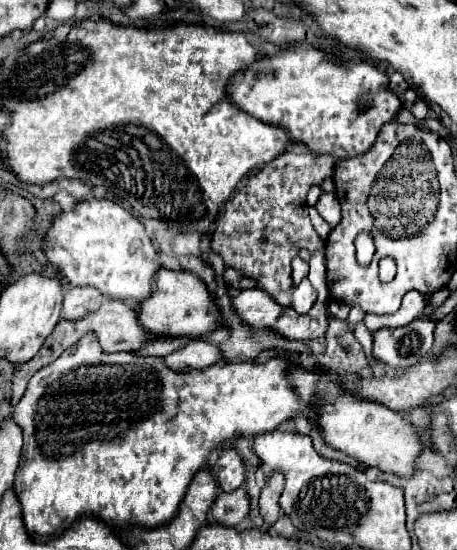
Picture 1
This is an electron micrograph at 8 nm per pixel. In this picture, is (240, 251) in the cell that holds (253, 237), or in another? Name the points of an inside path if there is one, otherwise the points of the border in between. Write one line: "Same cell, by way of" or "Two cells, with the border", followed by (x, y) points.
Same cell, by way of (240, 245)

